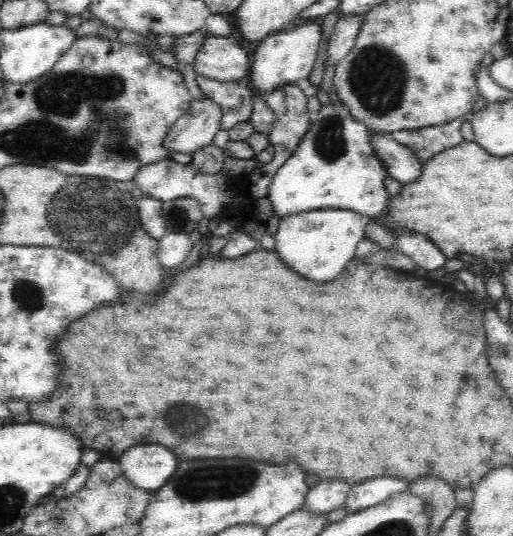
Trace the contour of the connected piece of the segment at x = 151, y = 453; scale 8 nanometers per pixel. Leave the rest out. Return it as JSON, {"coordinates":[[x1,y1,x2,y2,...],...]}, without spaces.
{"coordinates":[[157,444,131,447,117,461,123,476,139,490,149,493,168,483,179,463,173,451]]}

